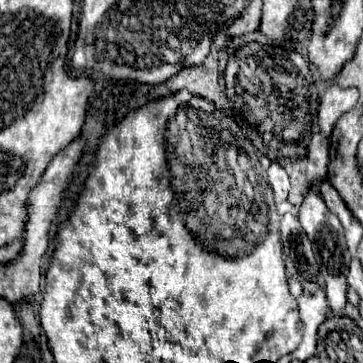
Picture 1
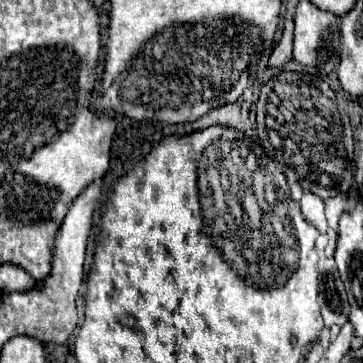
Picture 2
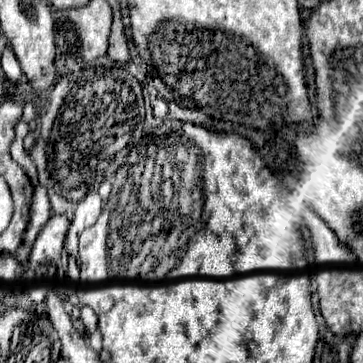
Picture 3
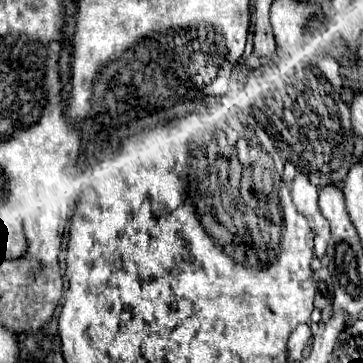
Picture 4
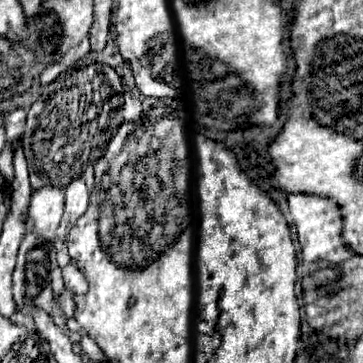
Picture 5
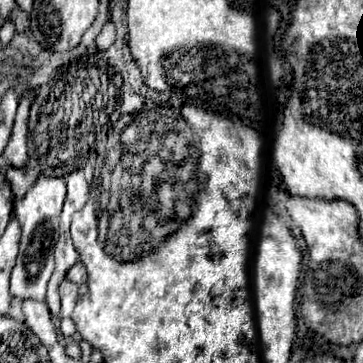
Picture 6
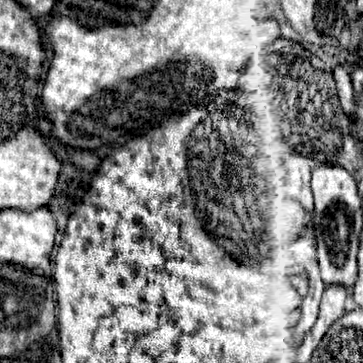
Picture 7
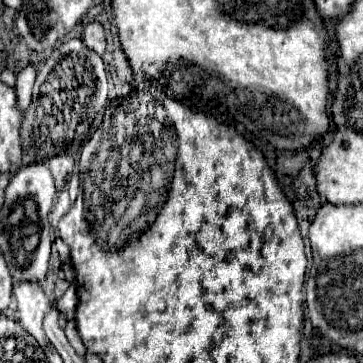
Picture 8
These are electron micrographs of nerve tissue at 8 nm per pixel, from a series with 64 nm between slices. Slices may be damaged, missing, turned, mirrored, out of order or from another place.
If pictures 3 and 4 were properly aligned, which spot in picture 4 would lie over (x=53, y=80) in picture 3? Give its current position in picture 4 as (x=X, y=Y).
(x=340, y=70)

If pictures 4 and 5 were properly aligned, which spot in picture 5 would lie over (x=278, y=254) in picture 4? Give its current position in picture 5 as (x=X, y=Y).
(x=107, y=259)

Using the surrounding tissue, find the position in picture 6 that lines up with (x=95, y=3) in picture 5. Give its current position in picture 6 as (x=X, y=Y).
(x=99, y=2)

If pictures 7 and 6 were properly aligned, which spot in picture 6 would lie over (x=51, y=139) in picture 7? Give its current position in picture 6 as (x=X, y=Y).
(x=286, y=129)

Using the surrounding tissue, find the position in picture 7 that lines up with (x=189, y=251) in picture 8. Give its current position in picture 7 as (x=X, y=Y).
(x=174, y=258)

